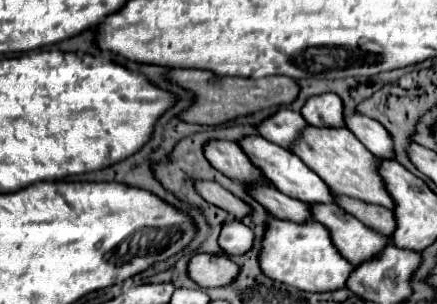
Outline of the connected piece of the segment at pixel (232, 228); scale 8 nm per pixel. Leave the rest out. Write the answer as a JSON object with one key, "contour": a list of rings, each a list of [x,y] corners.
{"contour":[[[231,220],[223,224],[219,234],[219,246],[225,254],[243,254],[251,248],[251,244],[253,232],[241,220]]]}

